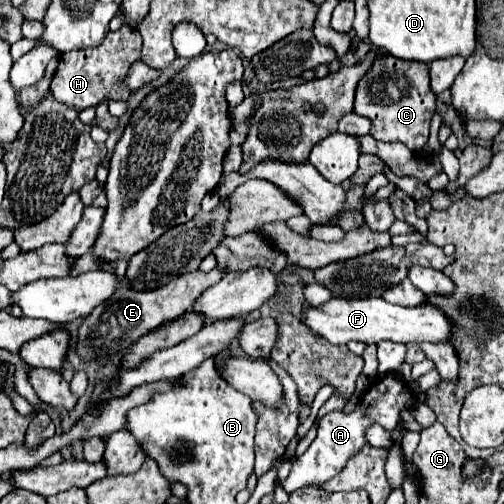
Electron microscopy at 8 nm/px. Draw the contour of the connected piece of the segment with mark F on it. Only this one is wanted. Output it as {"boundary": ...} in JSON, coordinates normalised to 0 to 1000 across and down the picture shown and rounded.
{"boundary":[[[655,591],[635,607],[615,607],[603,627],[603,643],[655,683],[687,683],[714,675],[722,683],[750,683],[754,675],[778,679],[889,679],[893,643],[889,631],[853,603],[802,611],[774,603],[758,591]]]}

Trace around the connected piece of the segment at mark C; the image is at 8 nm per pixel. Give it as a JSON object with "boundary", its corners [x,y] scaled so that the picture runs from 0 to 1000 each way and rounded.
{"boundary":[[[746,111],[734,147],[710,163],[702,222],[738,242],[738,274],[758,282],[798,282],[821,313],[837,313],[837,294],[849,282],[853,234],[865,222],[865,187],[853,175],[849,131],[833,123],[790,123],[790,115],[774,111]]]}

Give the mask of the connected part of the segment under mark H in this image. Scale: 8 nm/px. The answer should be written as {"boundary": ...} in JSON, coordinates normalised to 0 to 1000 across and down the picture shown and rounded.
{"boundary":[[[242,52],[230,63],[214,63],[202,91],[190,99],[155,99],[155,103],[131,103],[119,111],[111,147],[99,167],[99,183],[119,202],[131,202],[131,210],[147,210],[147,218],[167,218],[179,210],[194,210],[206,194],[250,202],[258,190],[258,179],[246,163],[254,151],[258,131],[278,119],[278,95],[282,95],[282,71],[270,56]]]}

